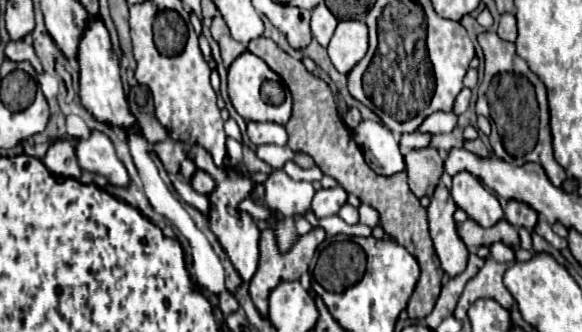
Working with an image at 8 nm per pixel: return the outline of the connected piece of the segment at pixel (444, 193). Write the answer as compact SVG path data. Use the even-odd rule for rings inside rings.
M438 184L428 206L428 220L430 220L430 236L436 254L448 276L456 276L464 272L468 258L468 250L464 242L456 234L454 212L456 212L456 202L452 200L450 190L444 184Z

